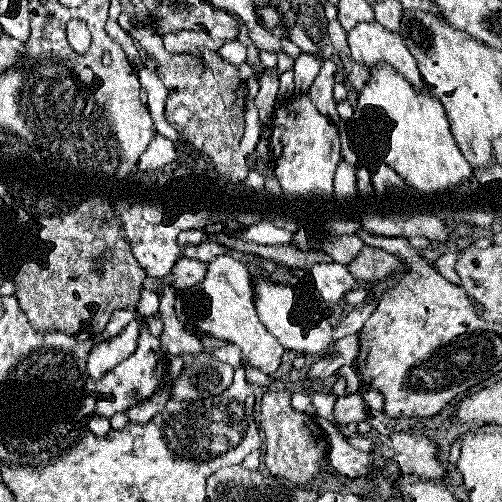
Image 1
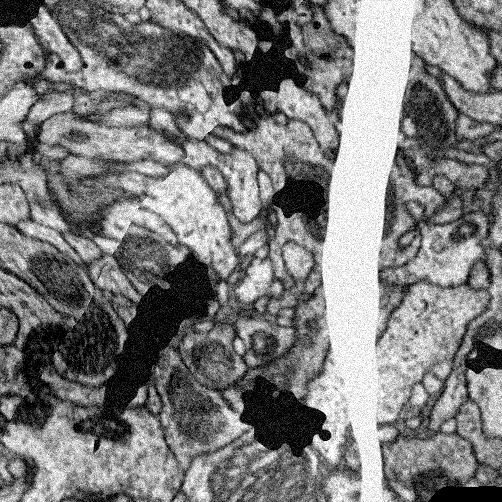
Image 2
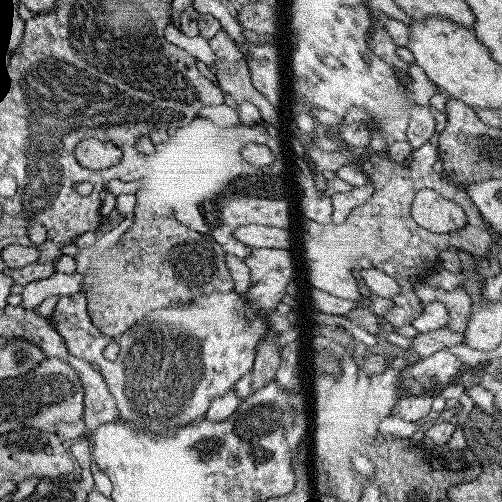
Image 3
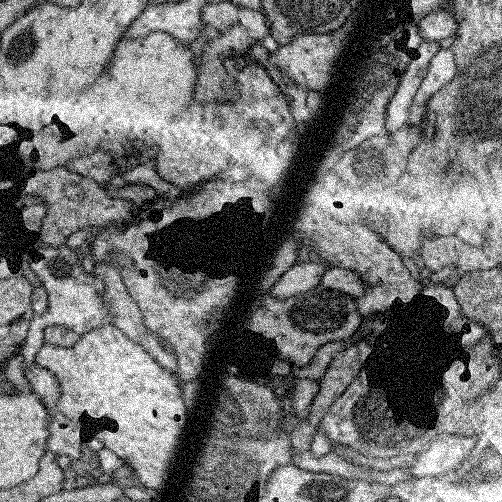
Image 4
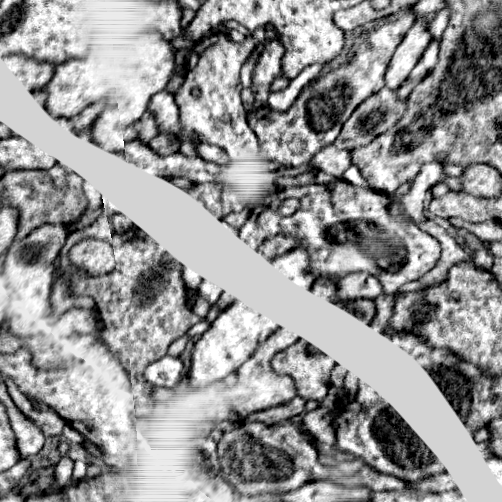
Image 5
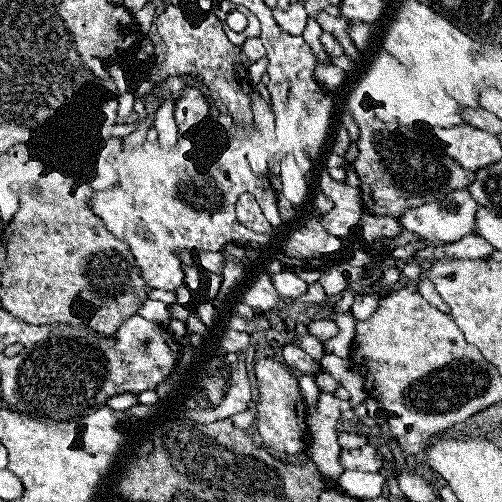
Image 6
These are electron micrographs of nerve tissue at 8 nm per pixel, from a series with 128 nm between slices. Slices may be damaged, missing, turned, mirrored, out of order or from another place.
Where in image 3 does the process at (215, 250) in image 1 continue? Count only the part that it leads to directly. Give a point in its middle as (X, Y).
(257, 236)

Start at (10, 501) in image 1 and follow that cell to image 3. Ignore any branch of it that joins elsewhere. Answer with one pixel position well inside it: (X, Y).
(103, 485)

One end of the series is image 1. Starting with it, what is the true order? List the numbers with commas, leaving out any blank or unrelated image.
1, 6, 3, 5, 4, 2

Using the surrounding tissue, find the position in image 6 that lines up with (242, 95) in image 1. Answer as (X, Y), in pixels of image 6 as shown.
(254, 83)

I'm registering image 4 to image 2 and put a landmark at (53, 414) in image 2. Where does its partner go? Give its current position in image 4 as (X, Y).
(425, 489)

